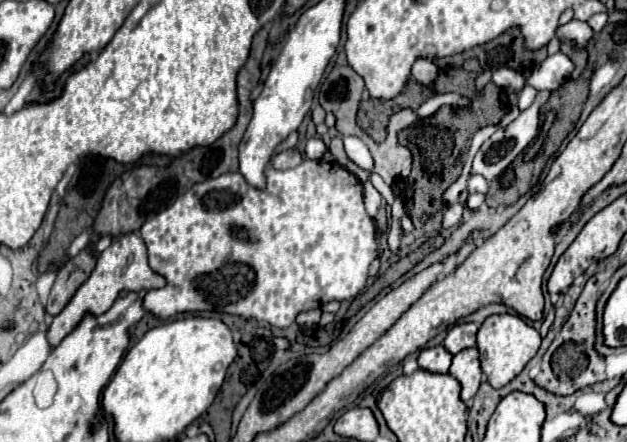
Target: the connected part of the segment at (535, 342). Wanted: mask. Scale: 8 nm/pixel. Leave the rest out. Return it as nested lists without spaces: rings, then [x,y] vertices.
[[[507,313],[507,315],[493,315],[487,317],[477,333],[477,349],[481,357],[481,367],[485,373],[485,379],[493,387],[507,385],[515,375],[523,371],[529,359],[535,357],[541,345],[541,335],[537,329],[527,325],[519,315]]]

